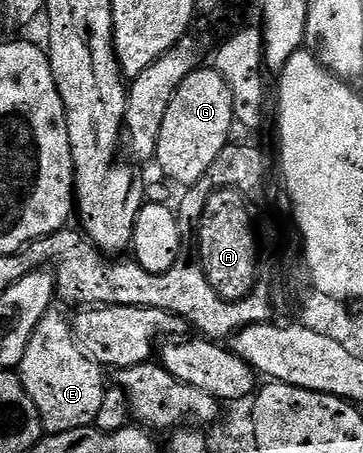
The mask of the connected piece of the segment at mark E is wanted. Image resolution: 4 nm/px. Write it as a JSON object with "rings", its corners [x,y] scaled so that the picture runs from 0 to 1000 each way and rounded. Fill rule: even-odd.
{"rings":[[[157,687],[132,691],[96,722],[52,808],[58,843],[107,907],[127,958],[242,947],[264,932],[295,857],[287,828],[281,808],[212,755],[193,702],[165,700]]]}

